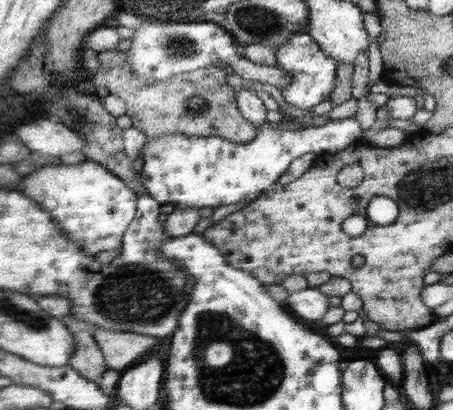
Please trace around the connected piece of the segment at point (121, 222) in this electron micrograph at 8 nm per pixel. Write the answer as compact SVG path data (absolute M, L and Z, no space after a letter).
M83 161L75 165L59 164L57 166L42 166L22 178L21 191L38 202L48 213L58 227L76 243L79 243L88 253L96 255L103 250L115 250L122 245L122 237L130 228L137 216L138 195L123 182L114 172L107 170L98 162Z

